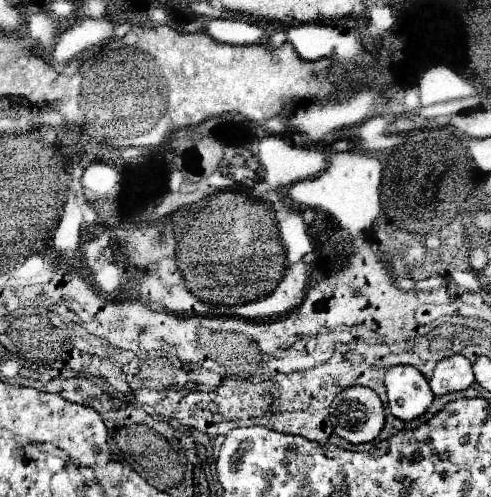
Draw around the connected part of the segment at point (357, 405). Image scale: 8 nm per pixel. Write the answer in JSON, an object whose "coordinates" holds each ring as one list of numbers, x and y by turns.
{"coordinates":[[351,385,343,389,329,407,335,433,349,443,373,441,385,423,381,399,369,387]]}

